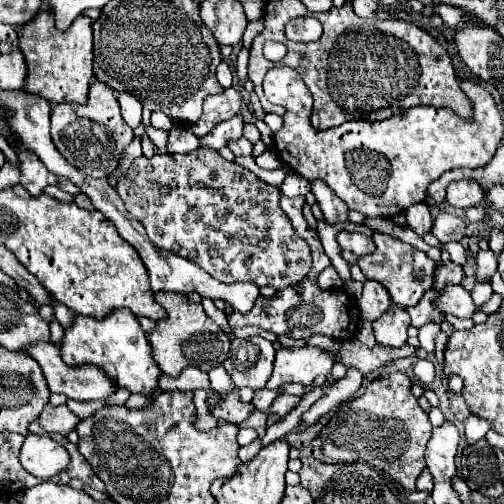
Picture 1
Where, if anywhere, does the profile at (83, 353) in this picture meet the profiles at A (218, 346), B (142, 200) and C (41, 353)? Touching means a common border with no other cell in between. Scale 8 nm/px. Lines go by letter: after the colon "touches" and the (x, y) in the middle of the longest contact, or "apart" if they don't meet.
A: touches (151, 355)
B: apart
C: touches (85, 366)

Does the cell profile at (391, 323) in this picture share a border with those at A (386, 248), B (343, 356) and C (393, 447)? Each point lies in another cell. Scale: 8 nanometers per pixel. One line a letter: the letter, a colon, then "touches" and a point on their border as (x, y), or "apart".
A: touches (398, 306)
B: touches (391, 347)
C: apart

